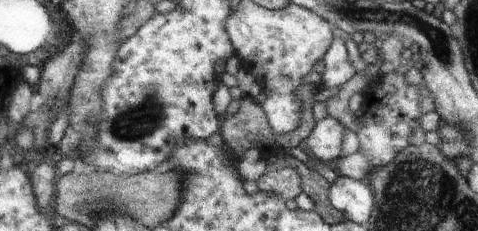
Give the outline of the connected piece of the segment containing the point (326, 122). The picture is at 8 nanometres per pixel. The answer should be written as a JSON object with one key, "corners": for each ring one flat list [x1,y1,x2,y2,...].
{"corners":[[328,115,315,122,315,129,305,139,308,151,314,154,318,162,328,164,328,160,336,160,340,156,340,144,344,134,346,130,339,120]]}

